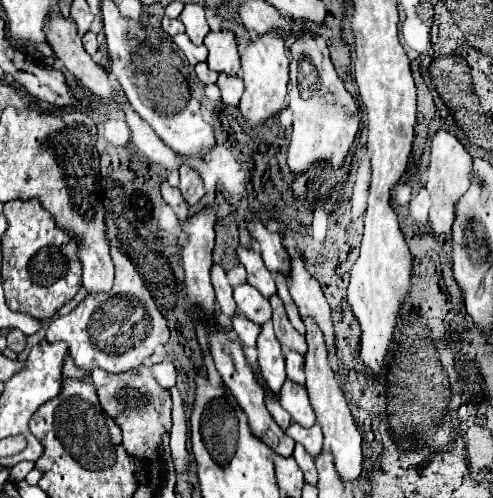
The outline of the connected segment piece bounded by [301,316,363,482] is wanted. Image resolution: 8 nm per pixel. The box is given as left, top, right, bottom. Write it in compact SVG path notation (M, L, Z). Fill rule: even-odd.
M301 316L303 324L305 324L305 338L307 338L307 354L305 354L305 374L307 374L307 392L309 392L309 400L311 406L317 414L317 422L323 426L323 436L325 436L325 444L331 444L331 454L335 456L335 468L339 472L339 476L343 476L345 482L351 482L355 478L359 478L361 474L361 432L357 430L353 416L349 412L347 400L341 392L341 386L335 378L331 360L329 360L329 352L325 346L325 338L321 328L315 324L315 320Z

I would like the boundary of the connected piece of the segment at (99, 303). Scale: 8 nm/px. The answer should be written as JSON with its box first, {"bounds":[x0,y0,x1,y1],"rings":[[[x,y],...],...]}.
{"bounds":[47,248,169,372],"rings":[[[117,248],[111,250],[111,258],[115,264],[115,284],[111,292],[101,292],[101,294],[87,294],[87,298],[67,316],[57,316],[51,326],[47,328],[47,340],[63,340],[69,344],[71,352],[69,356],[75,360],[75,364],[83,370],[95,370],[101,368],[105,372],[125,372],[135,366],[139,366],[147,356],[153,354],[153,350],[159,344],[167,344],[169,340],[169,328],[161,312],[157,310],[151,294],[147,292],[141,276],[137,274],[133,262],[121,254]]]}

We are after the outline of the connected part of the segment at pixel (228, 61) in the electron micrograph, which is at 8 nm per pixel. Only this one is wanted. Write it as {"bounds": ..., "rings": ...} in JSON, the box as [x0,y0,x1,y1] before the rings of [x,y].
{"bounds":[205,30,241,74],"rings":[[[211,30],[205,36],[205,46],[209,50],[207,64],[215,72],[225,72],[225,74],[237,74],[241,64],[239,64],[239,50],[235,42],[235,34],[231,30]]]}

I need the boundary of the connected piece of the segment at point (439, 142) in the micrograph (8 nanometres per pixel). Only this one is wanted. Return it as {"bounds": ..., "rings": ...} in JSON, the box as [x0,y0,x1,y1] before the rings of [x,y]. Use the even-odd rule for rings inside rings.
{"bounds":[425,128,471,234],"rings":[[[439,128],[431,136],[431,158],[425,180],[425,188],[431,196],[429,220],[437,234],[447,234],[451,230],[451,220],[455,218],[455,200],[463,194],[463,190],[467,190],[467,184],[471,184],[471,154],[453,134]]]}

